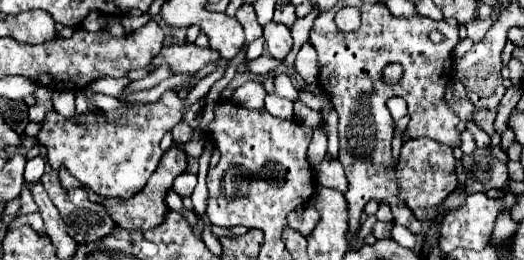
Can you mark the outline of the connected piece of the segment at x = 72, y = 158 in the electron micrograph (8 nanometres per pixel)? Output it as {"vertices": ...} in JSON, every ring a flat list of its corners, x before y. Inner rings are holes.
{"vertices":[[218,67,204,77,186,99,180,99,174,91,166,91,156,103,134,103,132,107,118,107,112,111,88,111,84,115,74,115,70,119,62,117,54,109,44,115,42,127,38,131,38,143,48,151,48,163,52,169,66,167,72,177,76,177,82,187,92,189,102,197,130,199,150,179,162,157,160,139,178,121,182,121,184,111,206,95,212,85,221,79,226,67]]}

